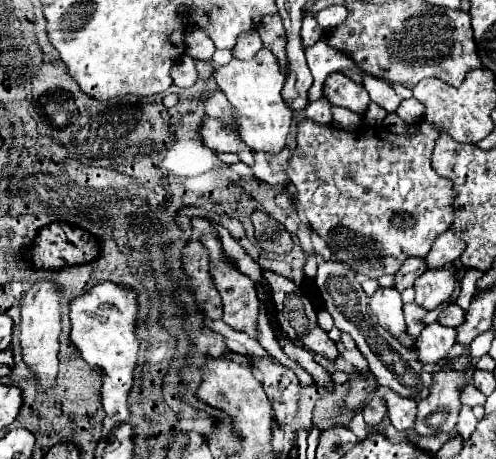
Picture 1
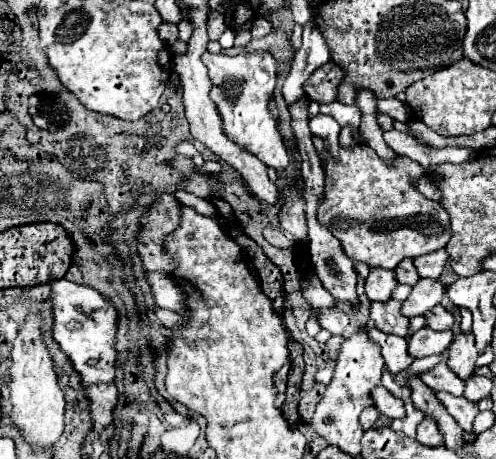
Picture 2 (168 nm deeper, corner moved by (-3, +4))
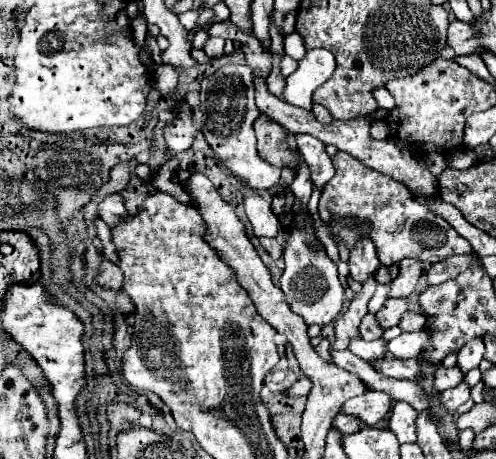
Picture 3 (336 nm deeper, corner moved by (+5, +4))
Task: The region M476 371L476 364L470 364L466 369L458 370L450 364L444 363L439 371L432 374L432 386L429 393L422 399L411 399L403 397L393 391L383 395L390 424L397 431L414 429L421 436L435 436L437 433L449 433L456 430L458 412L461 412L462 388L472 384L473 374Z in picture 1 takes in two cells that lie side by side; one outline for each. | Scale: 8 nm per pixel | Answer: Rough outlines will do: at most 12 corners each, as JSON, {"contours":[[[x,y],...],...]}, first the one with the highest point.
{"contours":[[[444,363],[418,399],[414,431],[435,436],[456,430],[462,388],[476,364]],[[389,391],[383,395],[390,424],[414,429],[418,400]]]}

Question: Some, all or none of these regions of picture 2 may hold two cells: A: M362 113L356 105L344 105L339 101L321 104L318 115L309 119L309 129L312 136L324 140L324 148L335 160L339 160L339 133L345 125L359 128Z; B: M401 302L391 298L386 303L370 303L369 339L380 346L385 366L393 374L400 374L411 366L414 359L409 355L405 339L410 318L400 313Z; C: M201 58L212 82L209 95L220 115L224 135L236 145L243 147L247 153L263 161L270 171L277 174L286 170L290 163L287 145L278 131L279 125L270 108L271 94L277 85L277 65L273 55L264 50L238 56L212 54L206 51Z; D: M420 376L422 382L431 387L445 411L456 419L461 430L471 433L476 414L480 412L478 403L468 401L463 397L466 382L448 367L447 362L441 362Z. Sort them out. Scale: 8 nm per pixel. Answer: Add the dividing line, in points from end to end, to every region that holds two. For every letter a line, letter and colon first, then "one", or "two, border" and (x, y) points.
A: two, border (319, 112), (329, 115), (341, 127)
B: two, border (370, 327), (375, 326), (389, 334), (398, 334), (404, 337)
C: one
D: two, border (435, 392), (444, 390), (451, 394), (462, 396)

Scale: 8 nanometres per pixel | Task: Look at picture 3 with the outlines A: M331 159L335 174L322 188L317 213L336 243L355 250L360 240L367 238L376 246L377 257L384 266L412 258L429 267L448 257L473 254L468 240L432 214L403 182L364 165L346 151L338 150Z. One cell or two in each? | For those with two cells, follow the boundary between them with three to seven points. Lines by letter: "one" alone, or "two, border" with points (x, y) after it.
A: one

